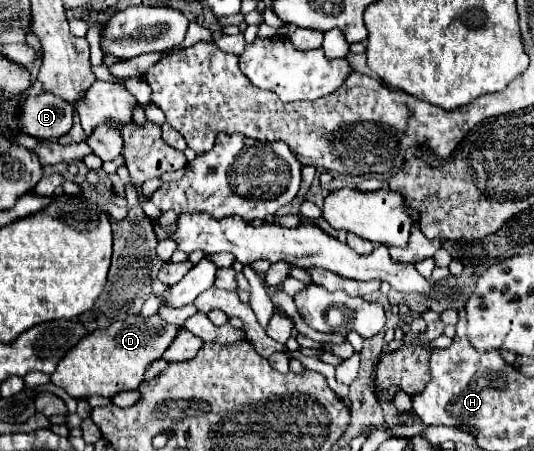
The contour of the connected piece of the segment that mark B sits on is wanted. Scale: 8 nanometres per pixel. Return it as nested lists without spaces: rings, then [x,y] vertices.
[[[42,93],[42,95],[28,95],[22,101],[20,113],[18,113],[18,125],[22,129],[22,133],[32,135],[36,139],[58,139],[64,133],[70,131],[72,127],[72,105],[66,105],[66,101],[62,101],[62,97],[54,97],[52,93]]]

